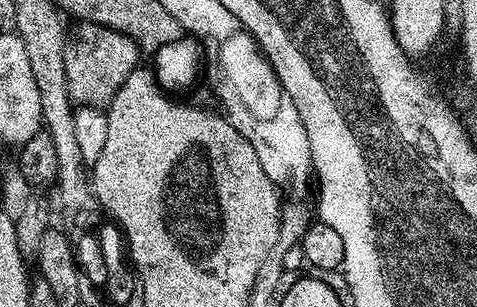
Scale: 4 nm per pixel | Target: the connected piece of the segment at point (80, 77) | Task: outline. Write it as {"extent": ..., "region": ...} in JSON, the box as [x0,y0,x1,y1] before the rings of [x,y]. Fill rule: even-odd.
{"extent":[63,22,141,109],"region":[[[86,22],[74,26],[63,45],[69,94],[76,105],[106,109],[117,90],[121,90],[121,82],[129,78],[133,69],[140,67],[141,53],[133,40],[117,30]]]}

